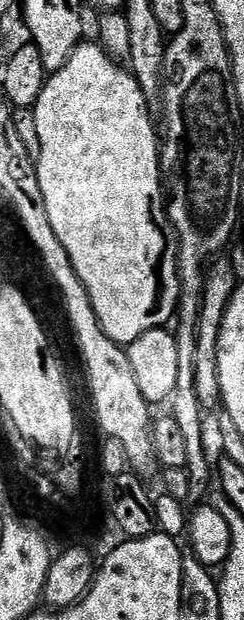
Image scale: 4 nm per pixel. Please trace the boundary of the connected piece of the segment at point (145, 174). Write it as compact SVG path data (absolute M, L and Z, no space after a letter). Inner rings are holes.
M81 42L68 57L68 61L59 71L47 78L44 89L33 108L36 117L37 132L40 135L40 157L37 164L40 181L40 193L44 193L44 205L48 209L48 221L52 221L52 230L60 237L60 245L68 253L82 284L88 289L88 297L96 309L96 317L108 333L108 337L117 343L128 345L144 333L157 327L166 327L175 318L178 309L178 297L182 294L182 282L178 280L178 241L170 219L166 215L164 198L164 180L160 162L160 135L154 132L154 123L150 120L151 108L137 79L119 60L114 59L97 42Z

